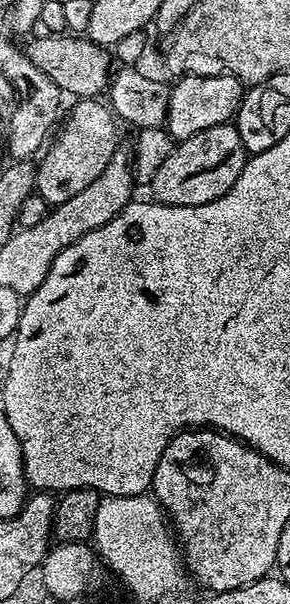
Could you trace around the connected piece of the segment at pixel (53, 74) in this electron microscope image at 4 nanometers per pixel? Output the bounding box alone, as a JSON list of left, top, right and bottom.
[24,34,111,97]

